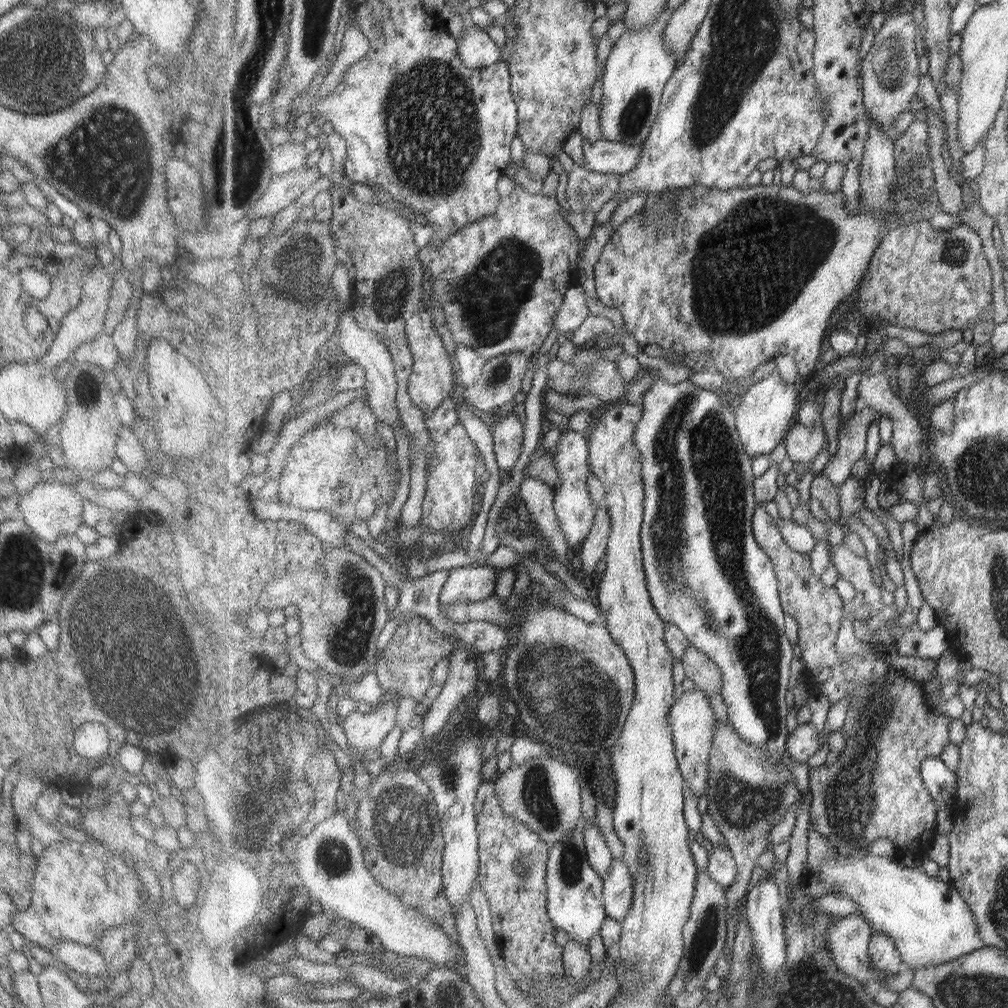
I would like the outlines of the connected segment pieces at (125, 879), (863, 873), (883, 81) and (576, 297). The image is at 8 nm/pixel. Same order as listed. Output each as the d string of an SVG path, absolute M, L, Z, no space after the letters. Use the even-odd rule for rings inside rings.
M93 838L83 845L62 841L50 843L36 858L36 867L31 879L29 907L14 912L10 926L24 938L26 944L39 948L47 949L64 940L91 947L99 940L104 930L124 925L133 918L141 906L143 891L144 888L135 871L127 865L127 862L120 859L110 846L105 846Z
M870 847L852 854L840 854L833 849L838 863L825 865L820 874L809 870L808 875L817 875L823 884L831 886L833 891L829 894L849 896L862 910L861 916L872 924L874 932L888 934L893 939L902 959L913 970L943 964L986 946L970 904L950 881L941 882L929 876L922 866L909 868L893 857L869 855L866 852Z
M897 13L897 15L891 15L887 20L883 22L882 27L880 28L880 31L876 34L874 45L870 48L869 54L863 59L864 63L862 66L862 72L863 72L863 90L864 90L864 105L866 110L868 111L868 115L871 117L871 119L875 119L879 124L881 128L884 128L888 135L896 139L897 137L893 136L894 133L892 131L893 126L893 120L899 116L899 114L903 114L905 111L912 110L913 104L916 103L916 95L917 94L917 88L919 88L919 78L921 78L921 70L919 70L919 54L917 54L917 48L915 48L915 38L917 38L917 24L915 24L915 18L913 18L912 13Z
M575 282L565 294L563 307L554 320L554 328L562 336L571 332L575 333L589 318L590 314L591 308L587 304L587 294Z

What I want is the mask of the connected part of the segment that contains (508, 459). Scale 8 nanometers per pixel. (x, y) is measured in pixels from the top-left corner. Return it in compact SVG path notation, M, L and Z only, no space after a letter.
M511 414L493 426L491 434L499 470L503 476L507 475L523 452L523 422L517 415Z

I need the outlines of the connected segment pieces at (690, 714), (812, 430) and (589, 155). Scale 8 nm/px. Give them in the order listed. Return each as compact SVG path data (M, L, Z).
M694 688L692 691L683 692L672 705L670 721L672 722L673 740L676 744L676 760L686 784L699 798L707 796L709 789L709 753L712 752L713 738L716 736L716 719L713 704L709 702L706 691Z
M798 422L789 429L784 438L784 446L792 462L803 462L810 465L827 446L825 428L821 422L815 422L814 426L805 426Z
M603 138L595 142L585 140L584 151L587 169L601 174L624 175L628 172L633 172L637 168L638 163L641 162L641 155L644 152L644 148L642 144L623 144L621 141Z

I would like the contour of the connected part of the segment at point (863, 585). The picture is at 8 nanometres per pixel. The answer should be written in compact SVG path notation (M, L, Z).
M847 543L835 545L833 562L840 579L849 581L855 591L864 594L866 604L870 604L870 616L877 616L884 608L881 587L871 573L871 564L865 558L854 556Z

